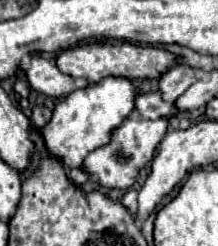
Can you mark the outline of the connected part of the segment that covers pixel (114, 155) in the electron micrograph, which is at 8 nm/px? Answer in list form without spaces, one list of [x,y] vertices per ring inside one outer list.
[[[132,116],[124,120],[124,124],[112,134],[112,142],[106,146],[100,146],[88,154],[88,160],[84,160],[84,170],[94,176],[96,182],[100,182],[106,188],[128,188],[136,180],[138,172],[154,158],[156,148],[166,134],[168,120],[140,120],[138,116]]]

